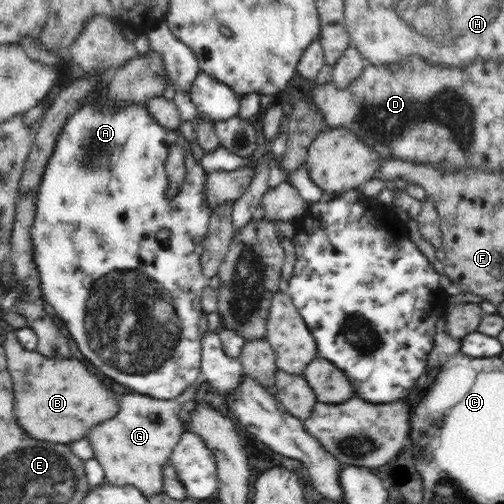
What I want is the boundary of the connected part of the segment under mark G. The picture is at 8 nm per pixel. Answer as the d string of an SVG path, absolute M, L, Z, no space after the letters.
M114 392L114 396L120 402L120 412L112 420L95 425L86 438L91 442L95 459L102 465L106 483L119 487L134 485L149 499L164 491L164 465L170 463L172 451L184 434L184 426L176 418L182 400L162 402L134 392Z

